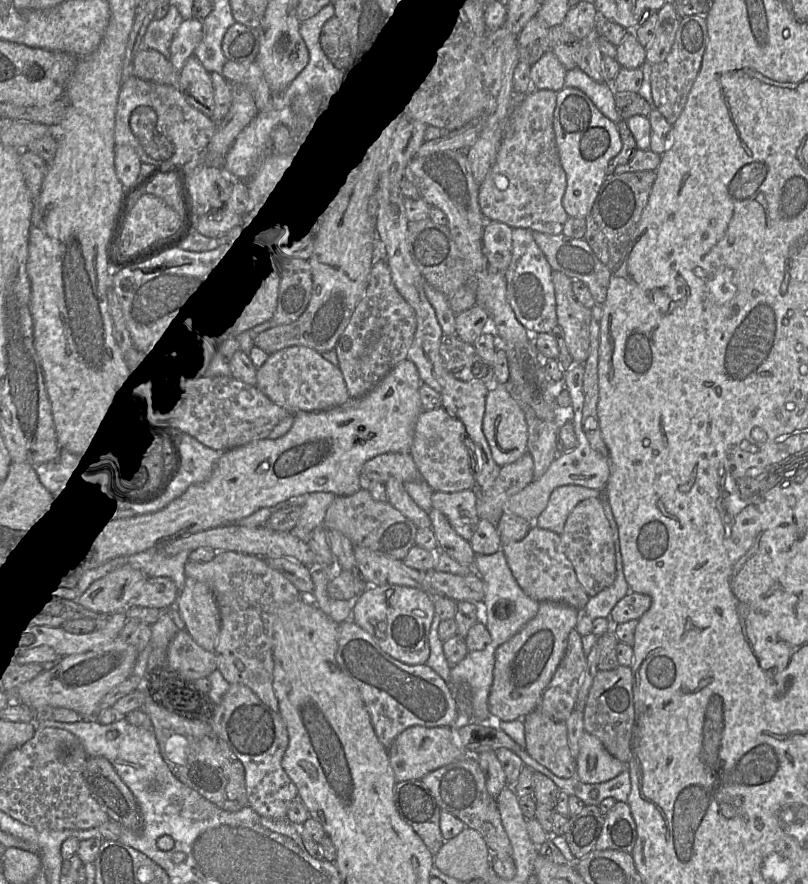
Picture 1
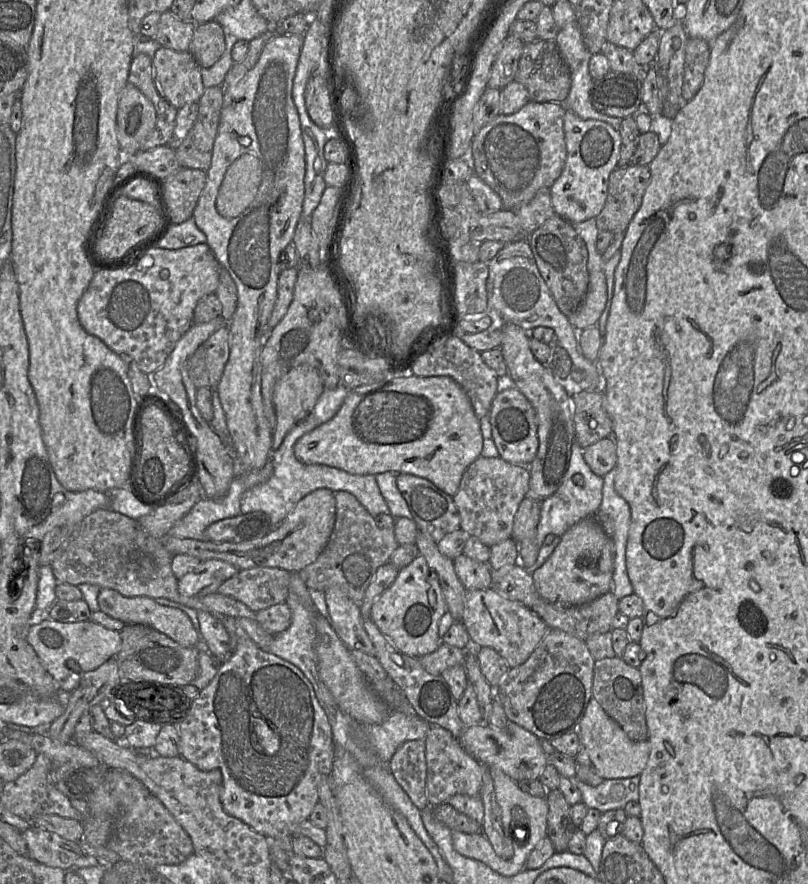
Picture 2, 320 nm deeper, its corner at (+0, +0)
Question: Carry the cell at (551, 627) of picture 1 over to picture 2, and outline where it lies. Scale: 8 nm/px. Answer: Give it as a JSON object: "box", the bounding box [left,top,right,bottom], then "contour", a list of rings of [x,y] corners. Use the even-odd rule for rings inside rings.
{"box":[532,517,614,606],"contour":[[[596,517],[580,520],[560,538],[558,546],[545,561],[533,571],[532,577],[538,594],[548,602],[578,606],[612,592],[614,571],[614,543]]]}

